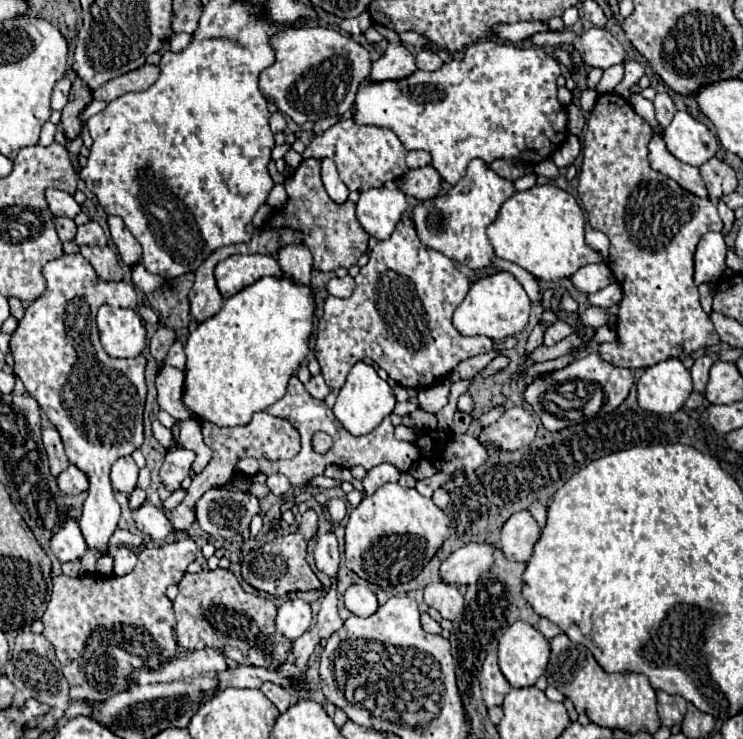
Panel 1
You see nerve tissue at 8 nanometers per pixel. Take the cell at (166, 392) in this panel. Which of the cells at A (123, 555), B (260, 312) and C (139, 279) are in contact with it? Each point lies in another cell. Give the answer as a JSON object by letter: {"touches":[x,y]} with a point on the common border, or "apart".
{"A":"apart","B":{"touches":[182,395]},"C":"apart"}

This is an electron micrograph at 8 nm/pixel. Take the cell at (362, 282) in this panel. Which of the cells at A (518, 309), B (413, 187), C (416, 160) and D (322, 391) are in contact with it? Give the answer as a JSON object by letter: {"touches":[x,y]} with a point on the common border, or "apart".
{"A":{"touches":[458,329]},"B":"apart","C":"apart","D":{"touches":[325,382]}}

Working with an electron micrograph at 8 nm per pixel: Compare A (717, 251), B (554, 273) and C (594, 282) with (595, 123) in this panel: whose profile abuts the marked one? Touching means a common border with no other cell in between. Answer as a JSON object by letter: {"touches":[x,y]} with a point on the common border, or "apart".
{"A":{"touches":[694,253]},"B":{"touches":[583,211]},"C":{"touches":[611,271]}}

